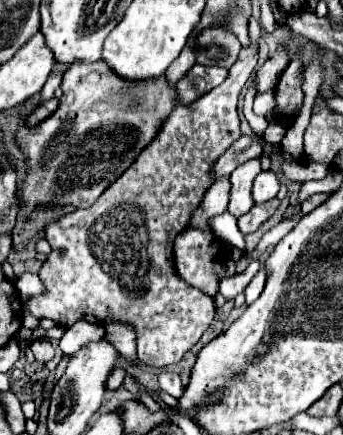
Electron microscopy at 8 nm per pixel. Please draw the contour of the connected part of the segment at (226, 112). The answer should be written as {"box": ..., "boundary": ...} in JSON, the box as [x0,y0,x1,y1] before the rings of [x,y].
{"box":[25,16,261,368],"boundary":[[[253,16],[249,18],[249,34],[253,44],[241,50],[237,62],[229,68],[229,78],[221,86],[187,106],[175,106],[175,110],[161,124],[155,140],[143,148],[131,168],[127,168],[91,208],[75,210],[73,214],[67,214],[45,228],[45,238],[53,252],[39,270],[39,278],[47,292],[33,296],[25,306],[25,312],[31,312],[39,320],[51,318],[63,328],[69,328],[79,320],[91,324],[131,324],[137,336],[139,362],[155,368],[177,364],[183,354],[197,344],[201,334],[213,322],[215,306],[213,298],[179,278],[173,262],[173,240],[189,226],[193,210],[201,204],[205,192],[213,184],[211,172],[215,158],[219,158],[241,136],[237,96],[257,64],[257,40],[261,36],[261,24]]]}

